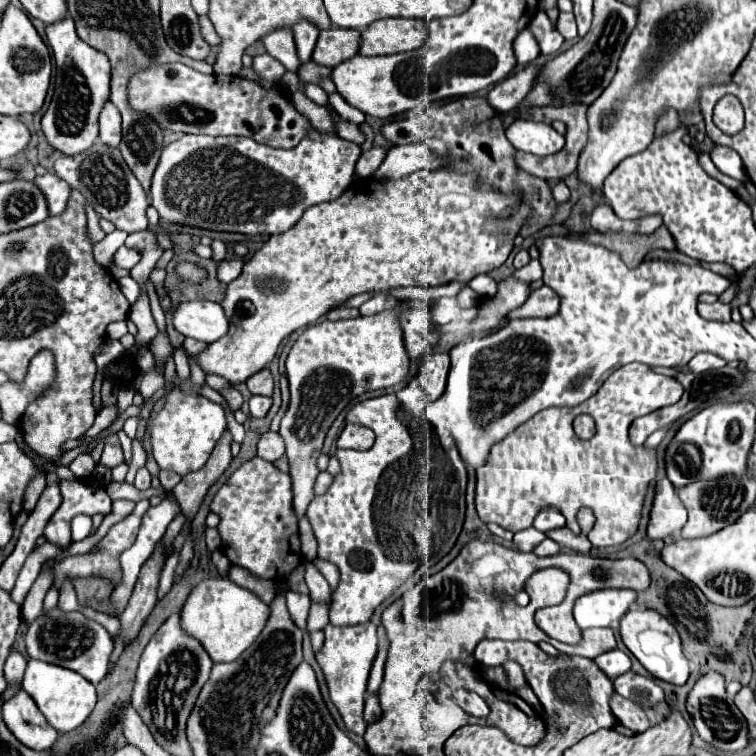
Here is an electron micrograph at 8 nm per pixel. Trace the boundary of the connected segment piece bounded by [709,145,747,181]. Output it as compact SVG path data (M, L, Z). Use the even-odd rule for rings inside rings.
M715 145L711 151L711 161L715 163L715 167L733 177L733 179L739 179L739 181L745 181L747 175L745 175L745 169L743 169L743 163L741 163L741 157L737 155L737 151L733 151L731 147L723 147L723 145Z

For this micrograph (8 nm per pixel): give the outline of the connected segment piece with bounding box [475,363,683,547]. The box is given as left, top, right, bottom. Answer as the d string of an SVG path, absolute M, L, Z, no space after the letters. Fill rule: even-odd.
M629 363L623 365L619 371L609 375L609 379L601 385L601 389L583 401L577 407L571 409L543 409L535 417L531 417L527 423L519 425L503 443L497 443L491 449L489 461L483 469L477 471L477 513L483 523L497 523L509 531L521 531L533 525L535 515L545 507L559 509L565 519L567 527L579 535L579 523L577 523L577 511L581 507L591 507L597 521L593 529L587 533L587 539L593 547L611 547L625 543L639 525L641 519L641 507L647 493L649 483L655 479L657 473L657 459L651 449L645 447L633 447L629 441L629 425L633 419L643 417L655 409L661 409L665 405L673 405L681 399L683 387L677 379L657 375L643 363ZM581 413L587 413L595 419L597 433L589 441L581 441L573 433L573 419Z

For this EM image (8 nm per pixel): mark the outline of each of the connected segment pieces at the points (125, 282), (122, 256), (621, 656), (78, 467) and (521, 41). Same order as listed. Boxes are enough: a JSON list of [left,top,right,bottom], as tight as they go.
[[119,277,141,305],[115,245,141,269],[595,649,631,679],[68,452,96,478],[513,29,539,67]]

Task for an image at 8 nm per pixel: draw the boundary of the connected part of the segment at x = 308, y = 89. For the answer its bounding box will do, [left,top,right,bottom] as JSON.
[305,85,327,105]

